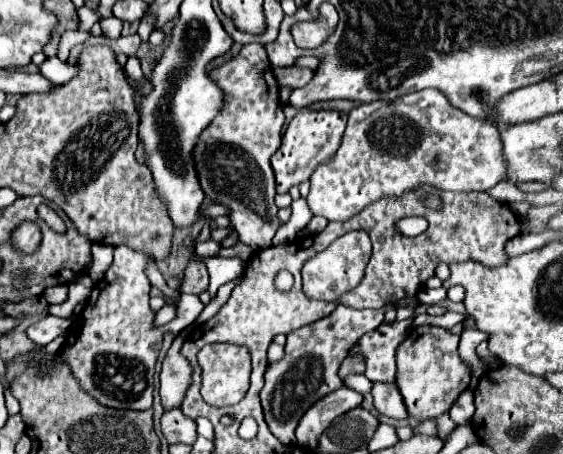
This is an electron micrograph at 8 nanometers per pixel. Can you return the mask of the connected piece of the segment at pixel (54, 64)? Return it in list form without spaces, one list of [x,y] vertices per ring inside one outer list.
[[[55,56],[55,58],[47,58],[39,66],[39,74],[47,76],[47,80],[51,80],[53,84],[65,84],[65,82],[69,82],[69,78],[73,78],[77,74],[77,66],[71,66]]]

